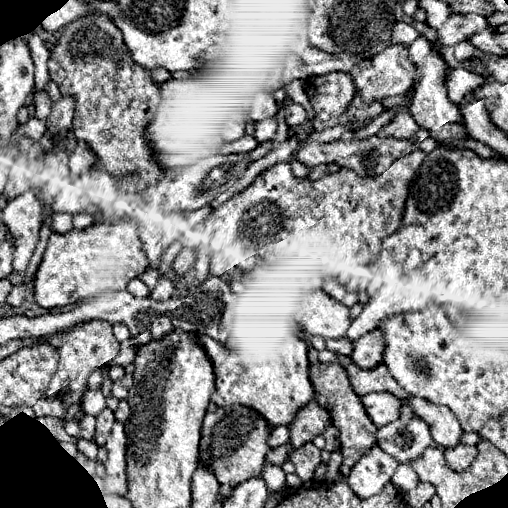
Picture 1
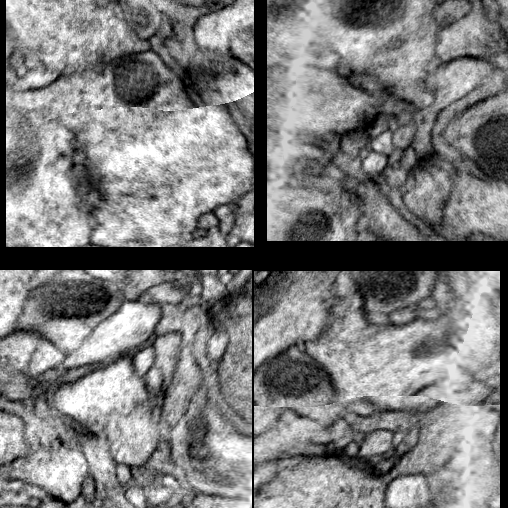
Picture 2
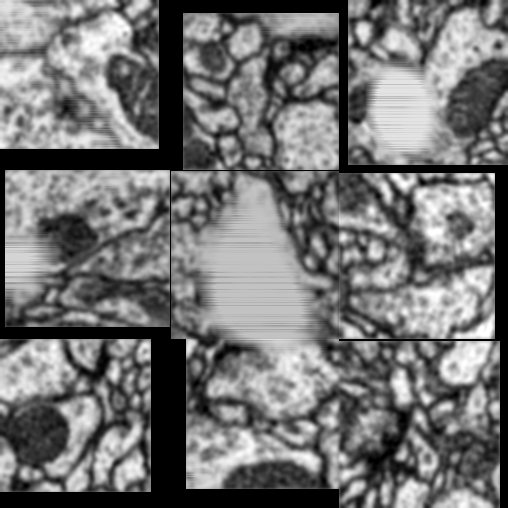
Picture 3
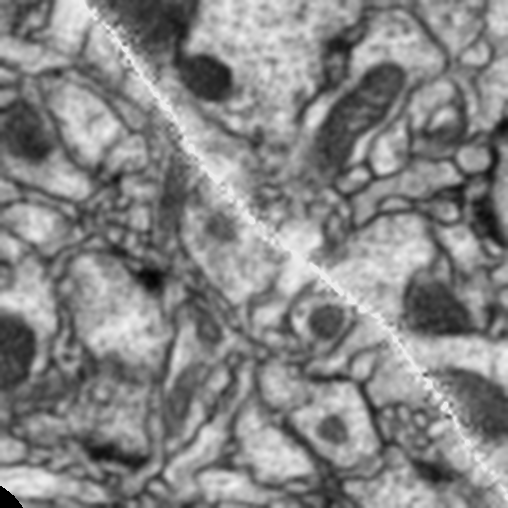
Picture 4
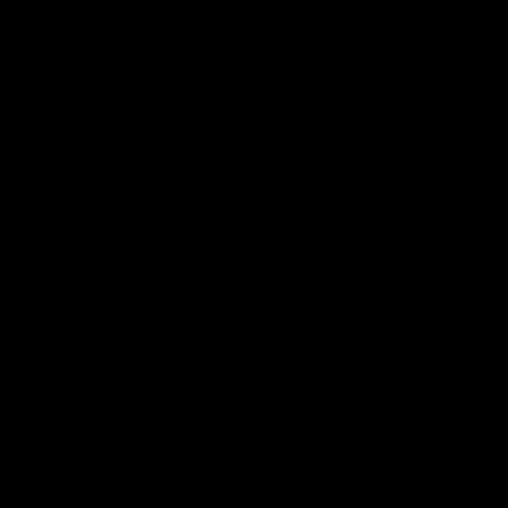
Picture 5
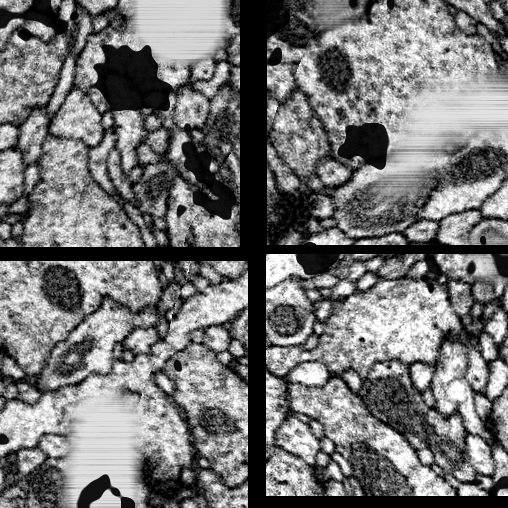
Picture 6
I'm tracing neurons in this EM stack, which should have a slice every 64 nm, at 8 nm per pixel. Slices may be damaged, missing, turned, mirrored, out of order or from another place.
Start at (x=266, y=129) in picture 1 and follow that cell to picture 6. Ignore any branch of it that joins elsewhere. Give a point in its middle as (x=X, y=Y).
(x=159, y=140)

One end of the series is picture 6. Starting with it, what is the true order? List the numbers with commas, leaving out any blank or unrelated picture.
6, 4, 3, 2, 1

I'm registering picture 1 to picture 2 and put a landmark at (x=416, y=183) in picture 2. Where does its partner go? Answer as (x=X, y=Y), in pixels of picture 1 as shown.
(x=317, y=111)

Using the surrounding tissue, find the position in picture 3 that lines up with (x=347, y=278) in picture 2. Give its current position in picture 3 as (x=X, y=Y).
(x=376, y=179)

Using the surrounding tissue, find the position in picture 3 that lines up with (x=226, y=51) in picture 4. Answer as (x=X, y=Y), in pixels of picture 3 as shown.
(x=46, y=210)

